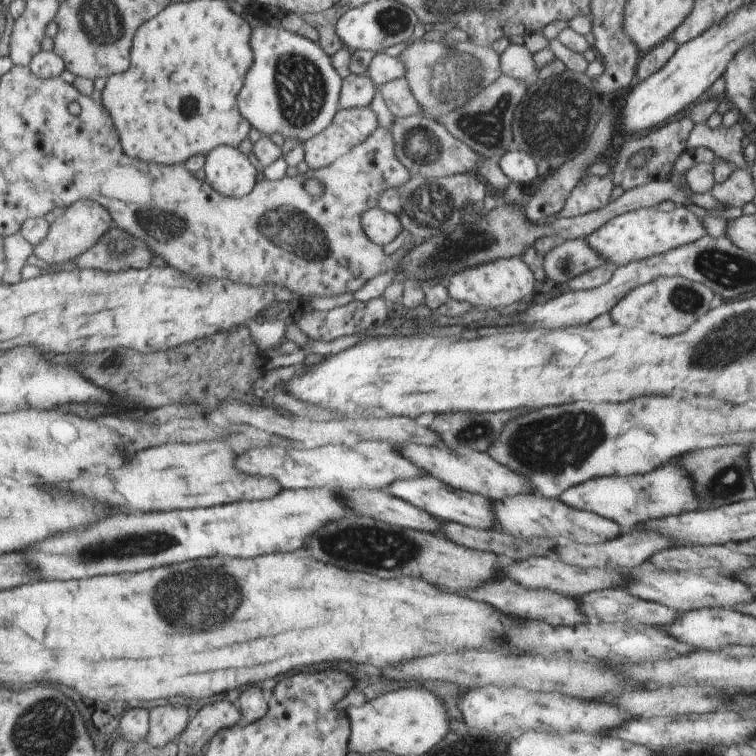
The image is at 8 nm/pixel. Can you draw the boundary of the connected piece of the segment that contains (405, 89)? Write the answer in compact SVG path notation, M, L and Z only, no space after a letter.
M406 78L388 81L378 88L384 102L395 117L404 118L420 114L419 104L414 98Z

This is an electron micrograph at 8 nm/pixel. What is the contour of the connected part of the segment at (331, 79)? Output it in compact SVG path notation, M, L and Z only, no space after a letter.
M264 24L253 29L250 46L254 64L238 94L240 114L265 137L281 134L300 144L328 128L338 112L340 82L344 81L332 68L330 56L320 43L281 26Z

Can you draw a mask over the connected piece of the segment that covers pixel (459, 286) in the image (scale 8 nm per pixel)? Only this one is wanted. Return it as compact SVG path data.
M518 255L510 258L499 258L492 262L461 270L447 278L445 284L450 297L469 302L472 308L477 306L504 308L508 304L526 299L526 296L532 296L532 292L535 292L534 276Z

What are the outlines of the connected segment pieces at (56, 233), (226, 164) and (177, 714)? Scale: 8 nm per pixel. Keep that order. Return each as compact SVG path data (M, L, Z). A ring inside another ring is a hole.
M86 199L74 203L51 225L50 234L35 247L34 258L51 264L66 264L93 249L102 236L117 226L111 210L96 199Z
M222 145L214 149L205 166L207 181L227 197L243 197L253 192L258 172L239 147Z
M166 704L151 709L151 731L147 741L153 751L170 742L178 742L191 720L192 714L188 706Z

